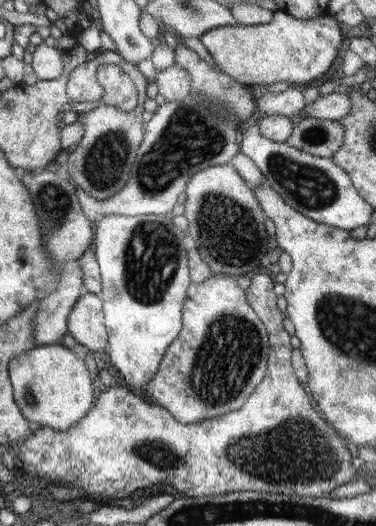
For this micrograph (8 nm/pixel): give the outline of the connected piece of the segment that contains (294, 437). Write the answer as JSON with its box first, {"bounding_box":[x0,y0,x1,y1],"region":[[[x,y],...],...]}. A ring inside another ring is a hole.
{"bounding_box":[17,274,357,504],"region":[[[250,274],[251,280],[249,286],[244,290],[247,303],[253,312],[257,315],[257,318],[264,324],[269,340],[269,350],[267,353],[267,370],[265,376],[261,379],[261,384],[253,390],[253,394],[249,394],[247,402],[235,410],[235,412],[227,412],[223,416],[216,416],[211,420],[203,420],[201,422],[195,422],[191,424],[181,424],[177,422],[167,410],[161,408],[150,402],[143,396],[134,394],[128,387],[122,387],[121,385],[112,383],[111,386],[106,387],[104,391],[100,392],[97,396],[97,400],[93,407],[85,413],[85,418],[81,418],[81,422],[73,424],[73,426],[67,429],[67,432],[53,432],[49,430],[49,427],[34,427],[29,437],[23,439],[22,444],[19,444],[17,448],[17,458],[20,468],[18,473],[23,474],[29,472],[32,477],[38,477],[43,479],[44,485],[47,485],[48,480],[51,480],[51,484],[57,484],[57,486],[73,486],[81,490],[81,498],[86,500],[99,500],[99,503],[107,504],[108,500],[120,500],[127,497],[133,496],[133,491],[137,488],[150,487],[155,482],[164,482],[170,484],[177,492],[183,492],[183,496],[206,496],[206,495],[222,495],[230,492],[239,491],[261,491],[264,493],[277,493],[277,494],[293,494],[297,496],[306,496],[313,498],[321,498],[328,496],[329,491],[333,490],[335,486],[341,486],[349,482],[350,479],[356,477],[357,469],[351,465],[349,450],[345,448],[345,444],[337,438],[337,434],[319,418],[319,414],[313,410],[313,400],[310,395],[305,393],[305,389],[299,385],[298,378],[295,376],[291,362],[291,345],[289,344],[289,335],[282,324],[282,316],[279,310],[276,308],[277,296],[273,293],[274,281],[267,275],[261,274]]]}

